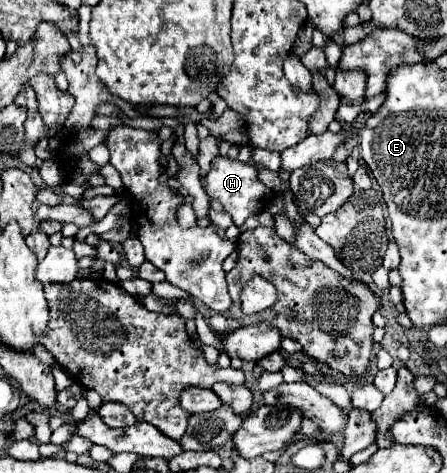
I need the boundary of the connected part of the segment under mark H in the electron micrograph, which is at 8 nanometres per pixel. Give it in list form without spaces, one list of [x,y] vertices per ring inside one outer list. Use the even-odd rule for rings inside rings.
[[[218,155],[212,161],[212,169],[206,175],[206,193],[210,195],[210,199],[218,199],[224,207],[224,211],[232,217],[236,227],[242,227],[242,223],[256,213],[262,213],[268,209],[272,195],[270,189],[258,179],[258,171],[252,165],[240,163],[238,159],[230,159],[230,157],[222,157]]]

